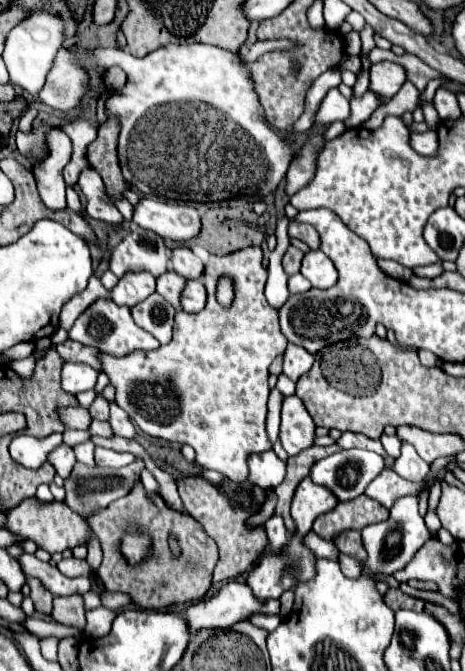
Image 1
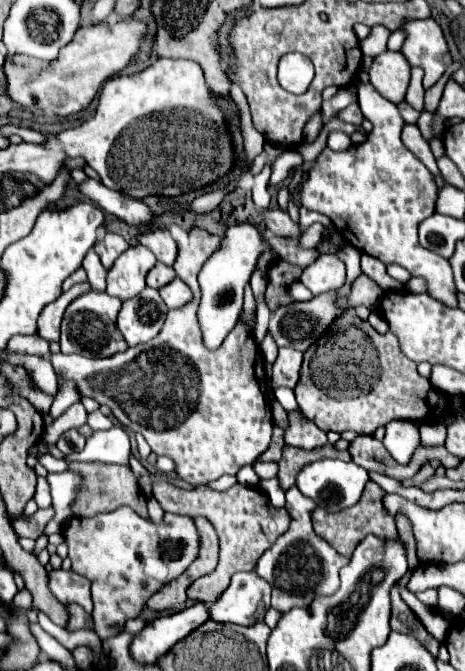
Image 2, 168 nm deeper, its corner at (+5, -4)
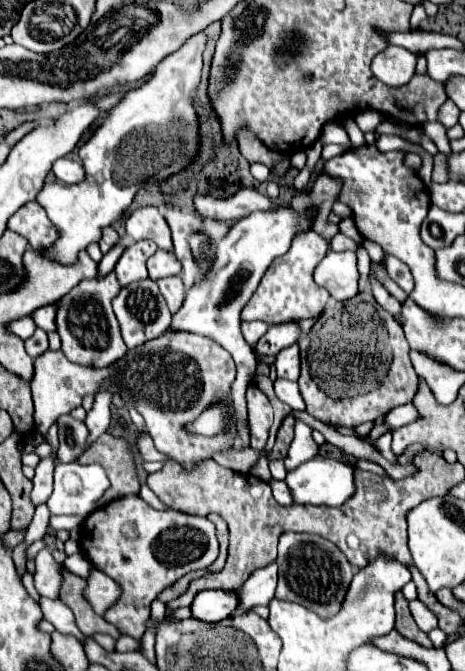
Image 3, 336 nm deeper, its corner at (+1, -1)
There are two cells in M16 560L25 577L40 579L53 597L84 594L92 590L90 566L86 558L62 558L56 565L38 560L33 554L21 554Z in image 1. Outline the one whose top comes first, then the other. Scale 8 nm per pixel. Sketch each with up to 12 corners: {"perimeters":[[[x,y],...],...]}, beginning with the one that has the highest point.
{"perimeters":[[[21,554],[25,577],[40,579],[53,597],[84,596],[90,576],[68,578],[57,565]],[[62,558],[57,568],[68,578],[90,576],[86,558]]]}

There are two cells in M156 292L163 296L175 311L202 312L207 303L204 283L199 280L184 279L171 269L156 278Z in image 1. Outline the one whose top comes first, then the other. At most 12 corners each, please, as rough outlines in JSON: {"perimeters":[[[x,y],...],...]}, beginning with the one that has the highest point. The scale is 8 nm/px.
{"perimeters":[[[169,269],[156,278],[156,292],[182,311],[187,279]],[[187,280],[182,311],[202,312],[207,303],[204,283]]]}

